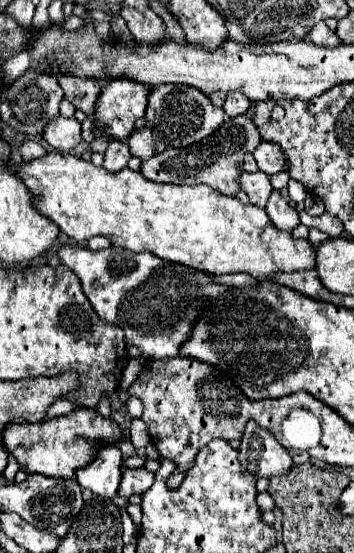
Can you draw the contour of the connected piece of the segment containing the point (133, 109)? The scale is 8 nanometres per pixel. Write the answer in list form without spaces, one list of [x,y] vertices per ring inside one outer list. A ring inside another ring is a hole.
[[[105,81],[103,91],[97,97],[97,107],[93,115],[95,117],[95,123],[93,123],[95,137],[111,137],[117,141],[125,141],[129,133],[135,129],[137,119],[145,115],[147,93],[149,93],[149,87],[135,83],[135,81]]]

